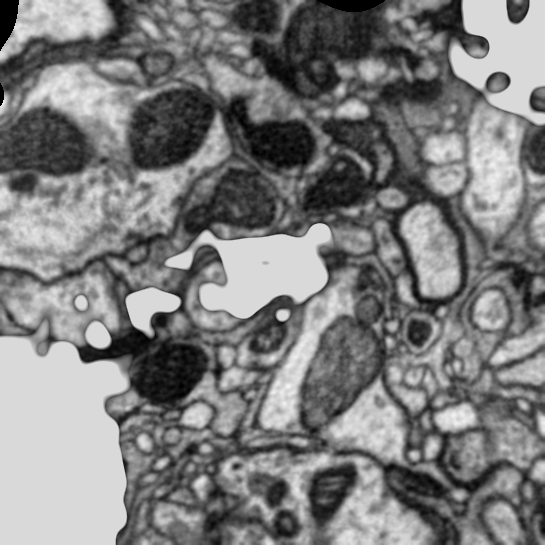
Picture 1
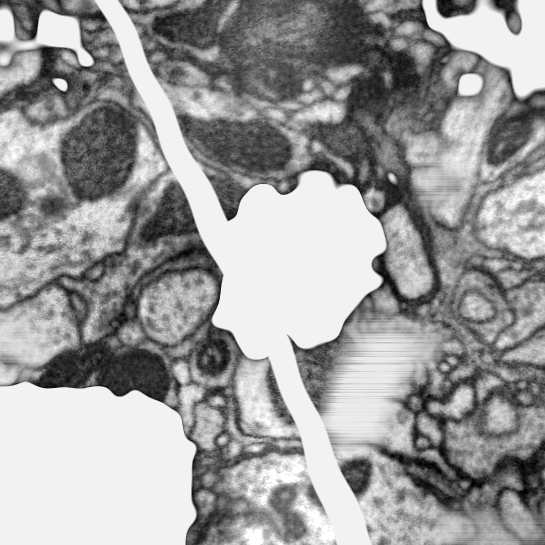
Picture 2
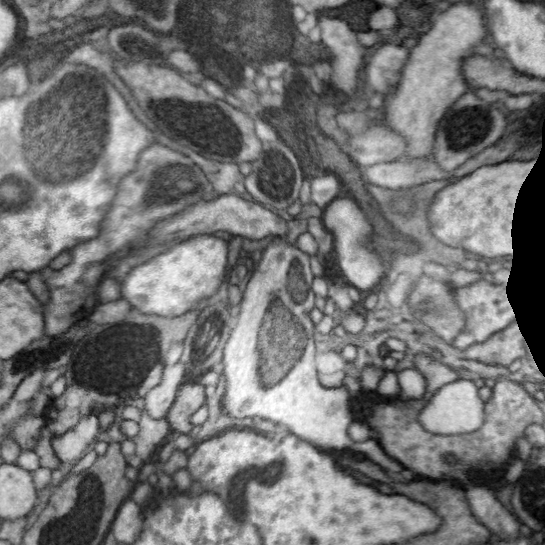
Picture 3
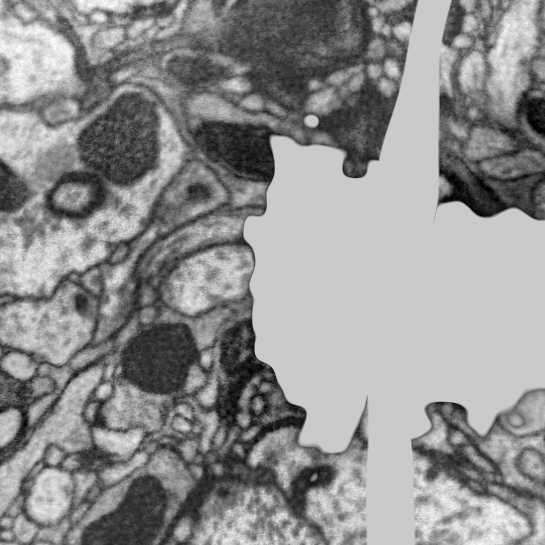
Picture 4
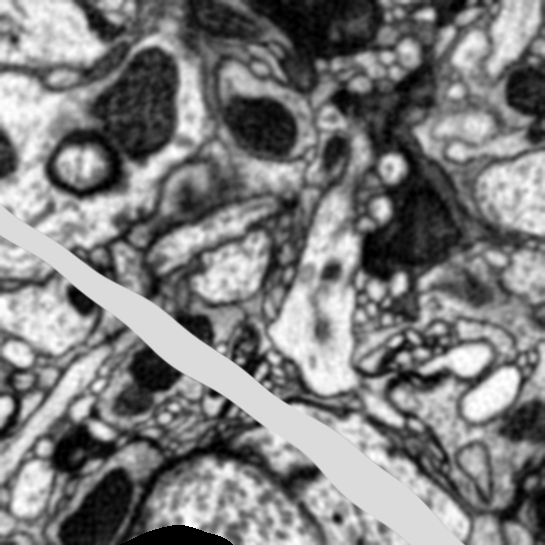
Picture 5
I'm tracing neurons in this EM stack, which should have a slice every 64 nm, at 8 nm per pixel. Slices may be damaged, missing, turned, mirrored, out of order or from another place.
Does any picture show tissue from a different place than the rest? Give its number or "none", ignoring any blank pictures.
none

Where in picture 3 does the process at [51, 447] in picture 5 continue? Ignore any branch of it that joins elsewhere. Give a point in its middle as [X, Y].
[10, 452]

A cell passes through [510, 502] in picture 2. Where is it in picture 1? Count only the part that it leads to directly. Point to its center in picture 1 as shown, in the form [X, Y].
[502, 518]

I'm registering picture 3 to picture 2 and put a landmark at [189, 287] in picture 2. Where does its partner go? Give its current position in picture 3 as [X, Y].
[195, 255]

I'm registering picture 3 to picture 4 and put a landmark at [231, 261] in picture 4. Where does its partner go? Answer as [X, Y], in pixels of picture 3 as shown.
[210, 256]

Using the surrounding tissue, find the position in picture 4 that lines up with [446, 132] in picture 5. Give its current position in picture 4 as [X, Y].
[482, 151]

